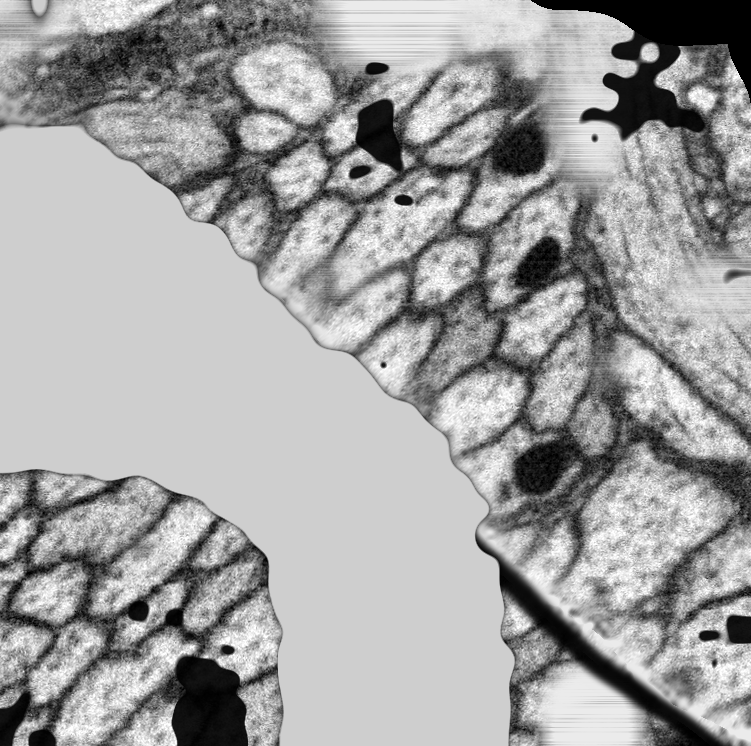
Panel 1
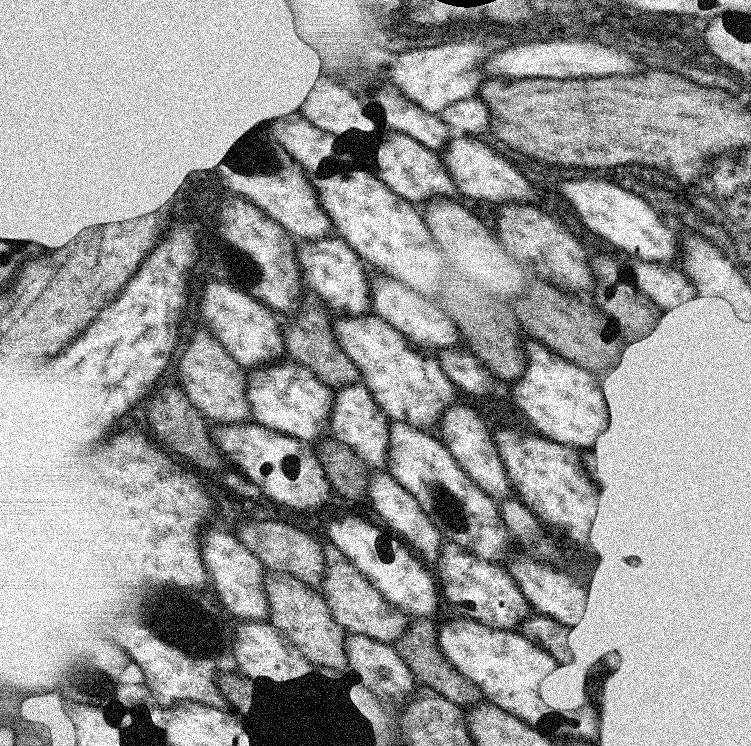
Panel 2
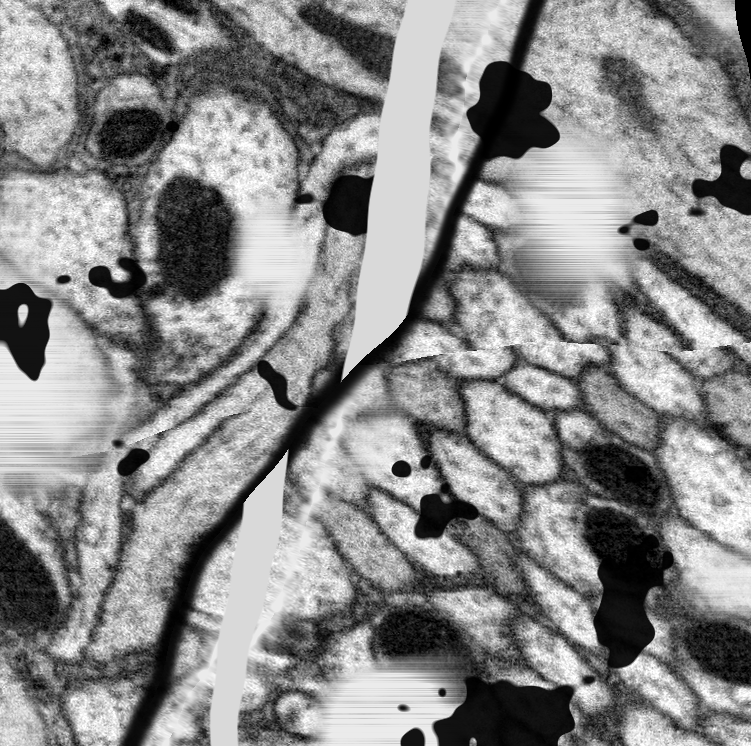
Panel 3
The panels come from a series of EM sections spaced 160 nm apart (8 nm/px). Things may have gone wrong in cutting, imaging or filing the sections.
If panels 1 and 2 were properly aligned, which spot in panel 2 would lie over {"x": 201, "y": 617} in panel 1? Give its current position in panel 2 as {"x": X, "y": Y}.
{"x": 549, "y": 639}

